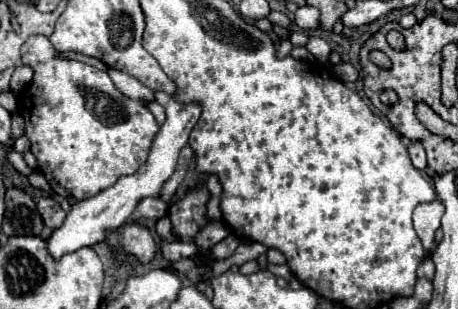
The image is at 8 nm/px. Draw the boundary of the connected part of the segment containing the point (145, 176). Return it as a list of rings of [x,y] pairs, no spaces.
[[[162,91],[156,93],[156,101],[166,109],[166,121],[162,123],[160,131],[154,137],[148,161],[134,175],[120,177],[112,187],[100,191],[98,195],[94,195],[90,199],[78,201],[72,207],[64,225],[58,227],[48,239],[48,251],[54,259],[60,259],[66,253],[78,251],[80,247],[92,247],[92,245],[104,241],[106,231],[114,231],[114,229],[122,227],[126,223],[126,219],[130,217],[130,213],[134,211],[134,207],[142,199],[158,197],[164,181],[176,171],[180,149],[188,143],[188,135],[202,115],[202,105],[200,103],[170,103],[170,95],[162,93]]]

